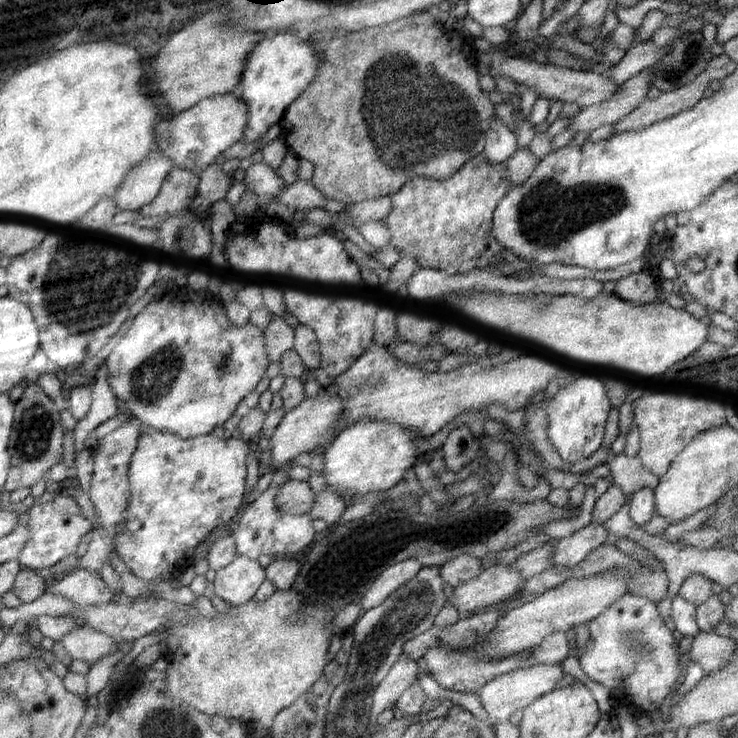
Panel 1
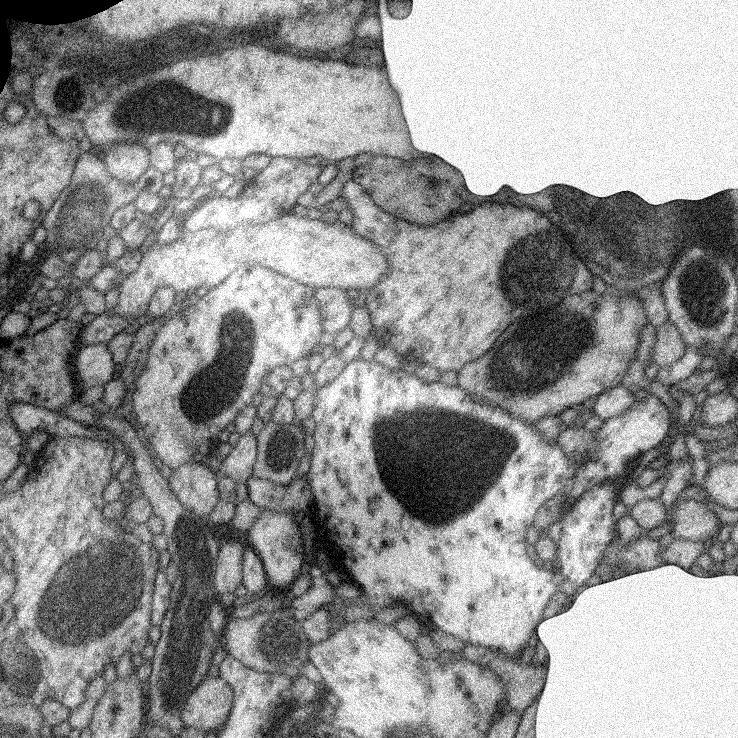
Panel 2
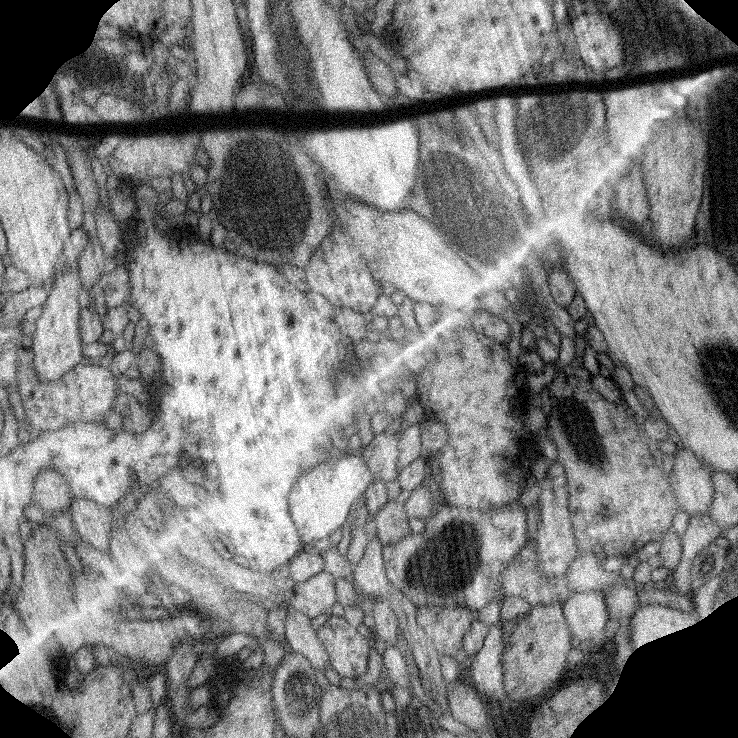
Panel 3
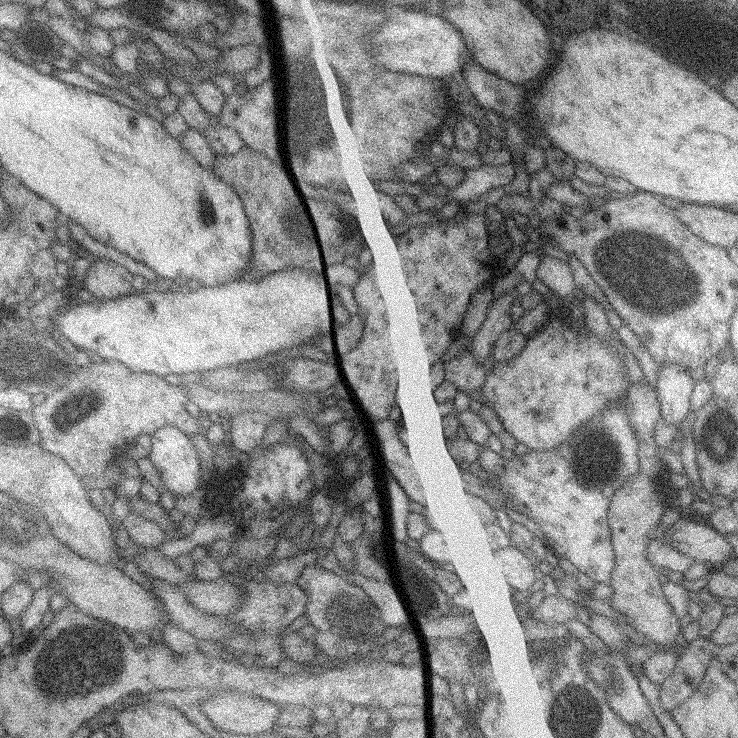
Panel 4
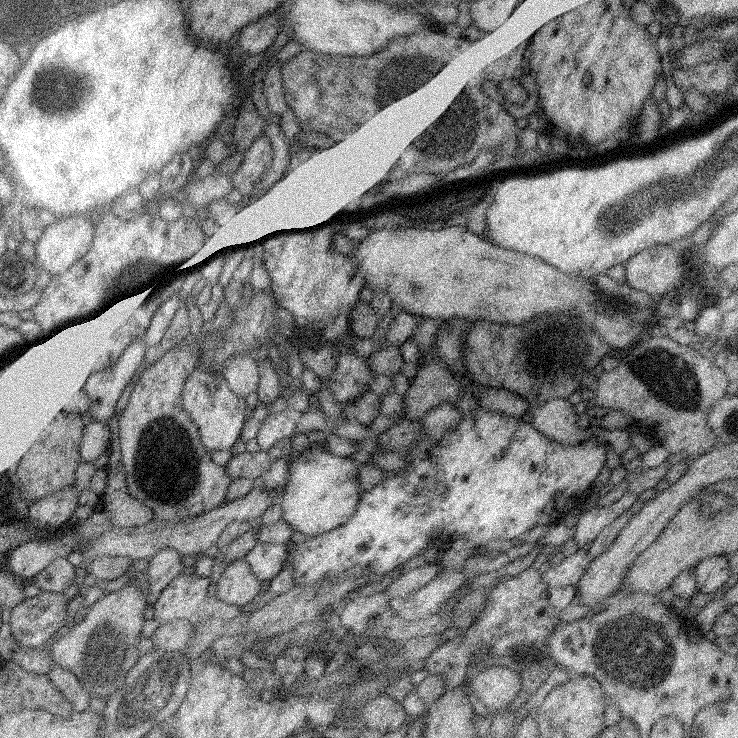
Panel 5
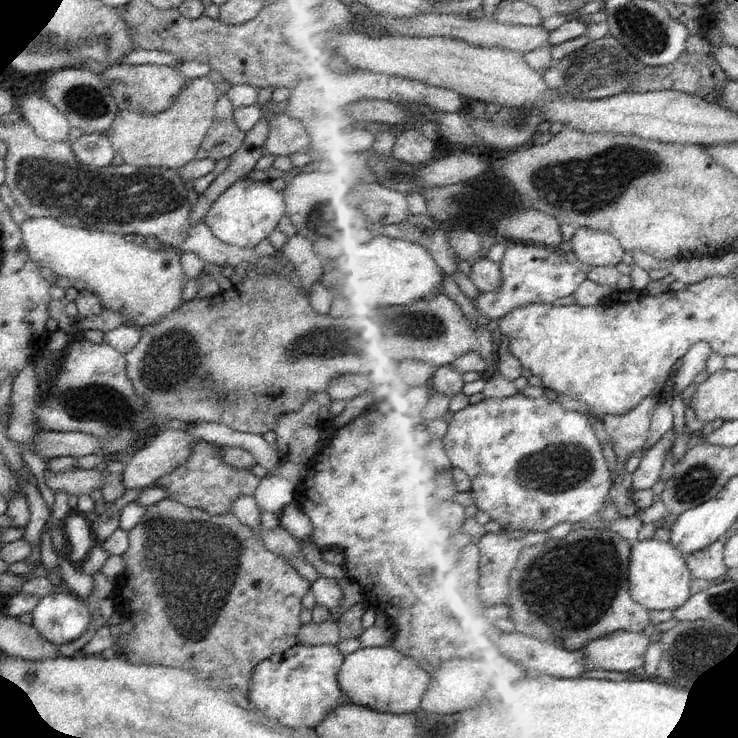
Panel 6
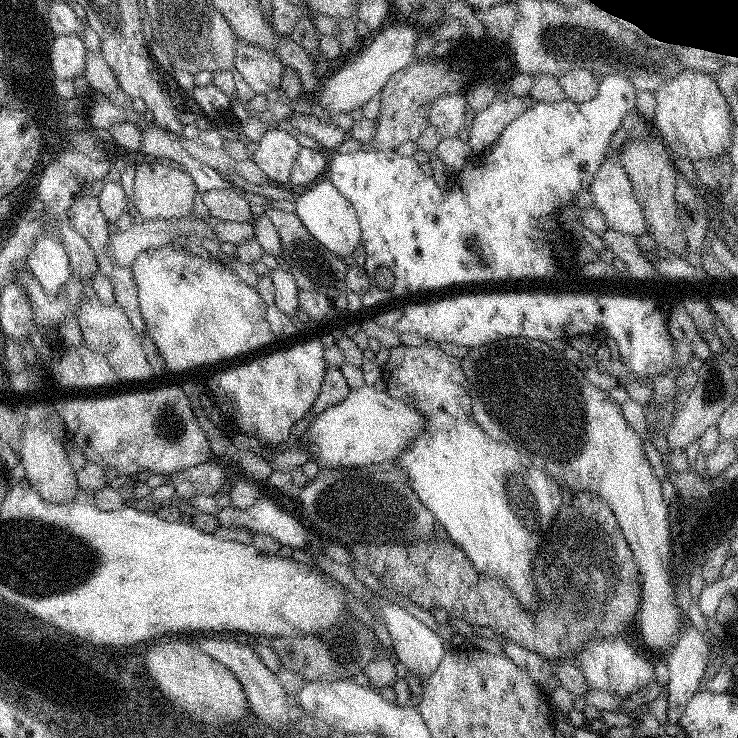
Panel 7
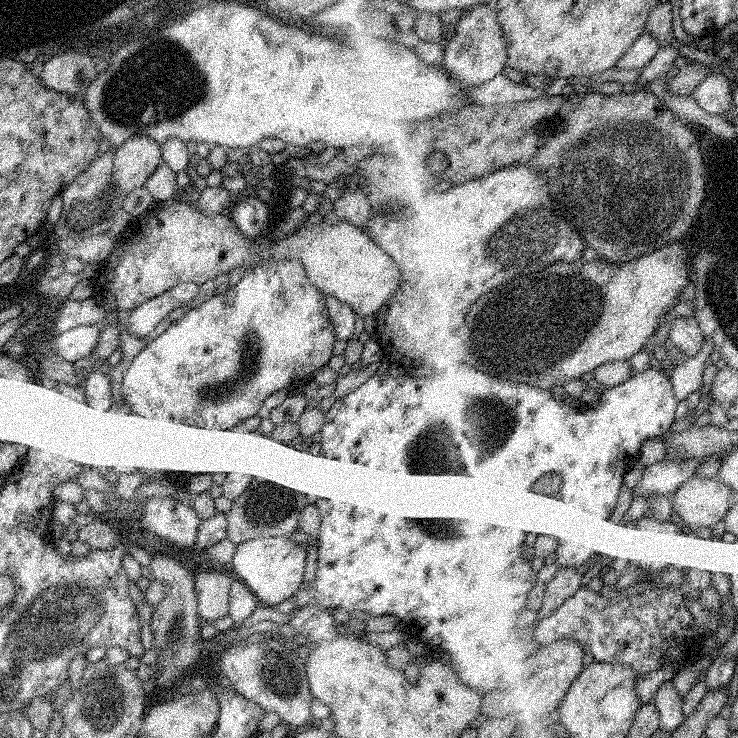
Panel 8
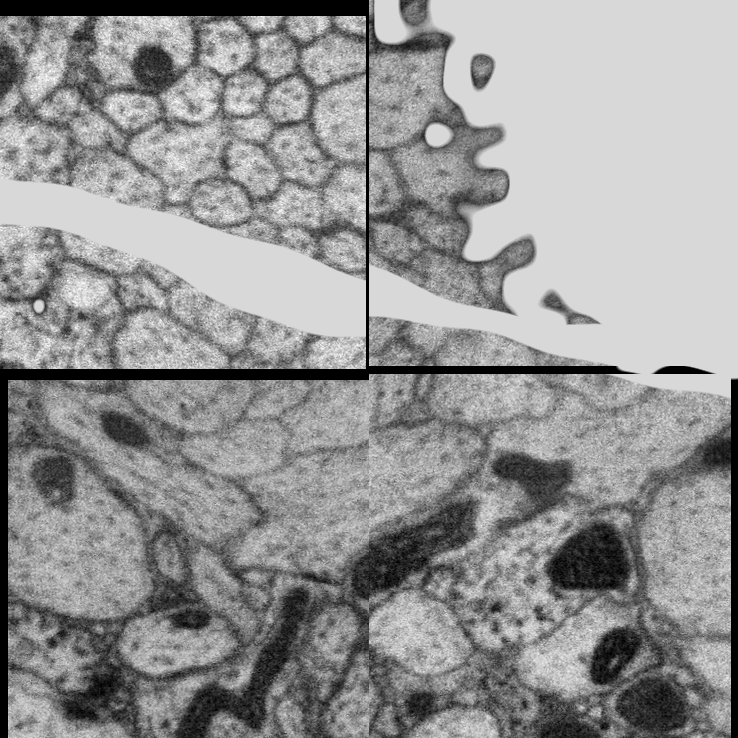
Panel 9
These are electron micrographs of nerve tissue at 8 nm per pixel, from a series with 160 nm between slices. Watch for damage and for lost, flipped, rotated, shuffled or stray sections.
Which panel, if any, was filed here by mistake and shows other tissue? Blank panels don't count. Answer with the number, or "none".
9

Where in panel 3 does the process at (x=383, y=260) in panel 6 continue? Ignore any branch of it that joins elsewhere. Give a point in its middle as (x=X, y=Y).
(x=321, y=499)

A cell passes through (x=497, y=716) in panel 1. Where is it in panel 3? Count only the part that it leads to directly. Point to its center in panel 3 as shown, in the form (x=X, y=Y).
(x=51, y=492)

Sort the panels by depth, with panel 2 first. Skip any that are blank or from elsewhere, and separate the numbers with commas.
2, 8, 7, 3, 5, 4, 1, 6

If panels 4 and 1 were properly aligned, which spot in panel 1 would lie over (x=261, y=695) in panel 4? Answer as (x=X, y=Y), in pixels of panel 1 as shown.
(x=488, y=673)

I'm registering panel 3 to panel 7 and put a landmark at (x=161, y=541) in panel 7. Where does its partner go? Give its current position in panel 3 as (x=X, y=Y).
(x=616, y=322)

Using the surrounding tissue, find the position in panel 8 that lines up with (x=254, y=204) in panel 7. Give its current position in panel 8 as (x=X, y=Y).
(x=206, y=539)

